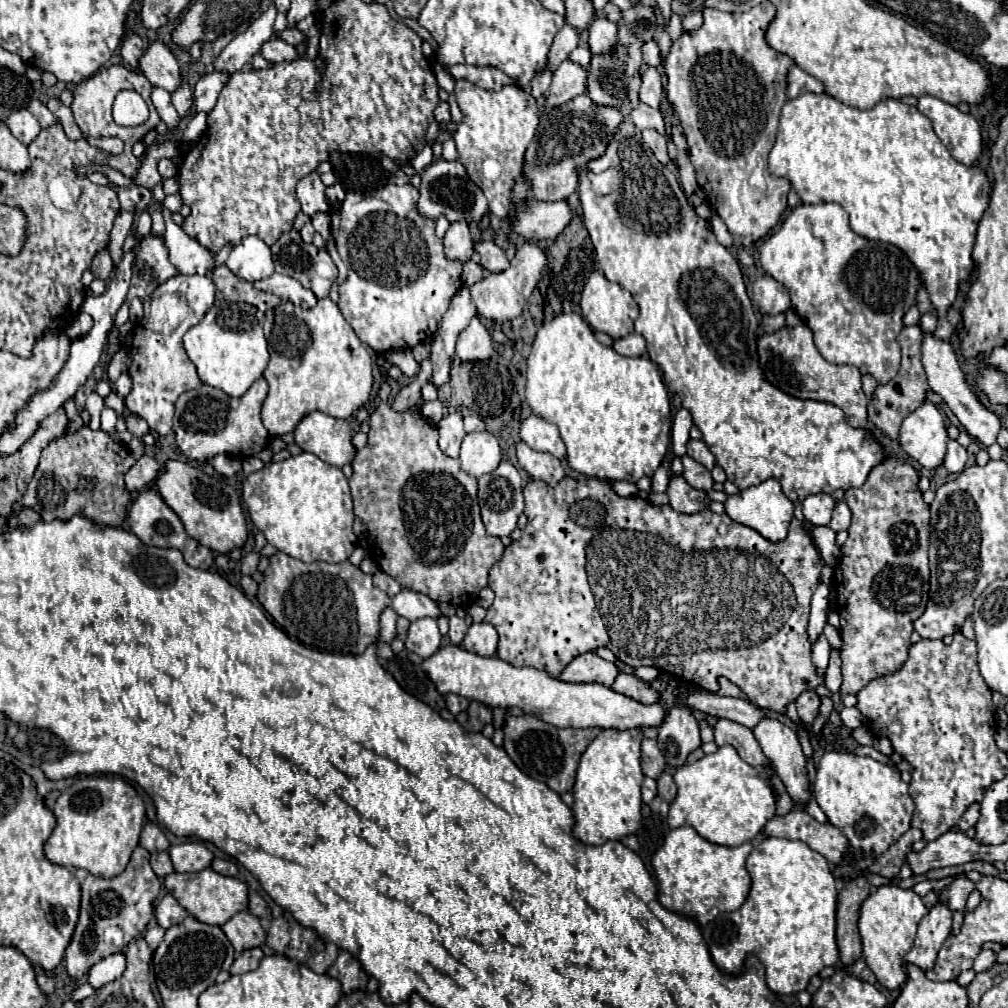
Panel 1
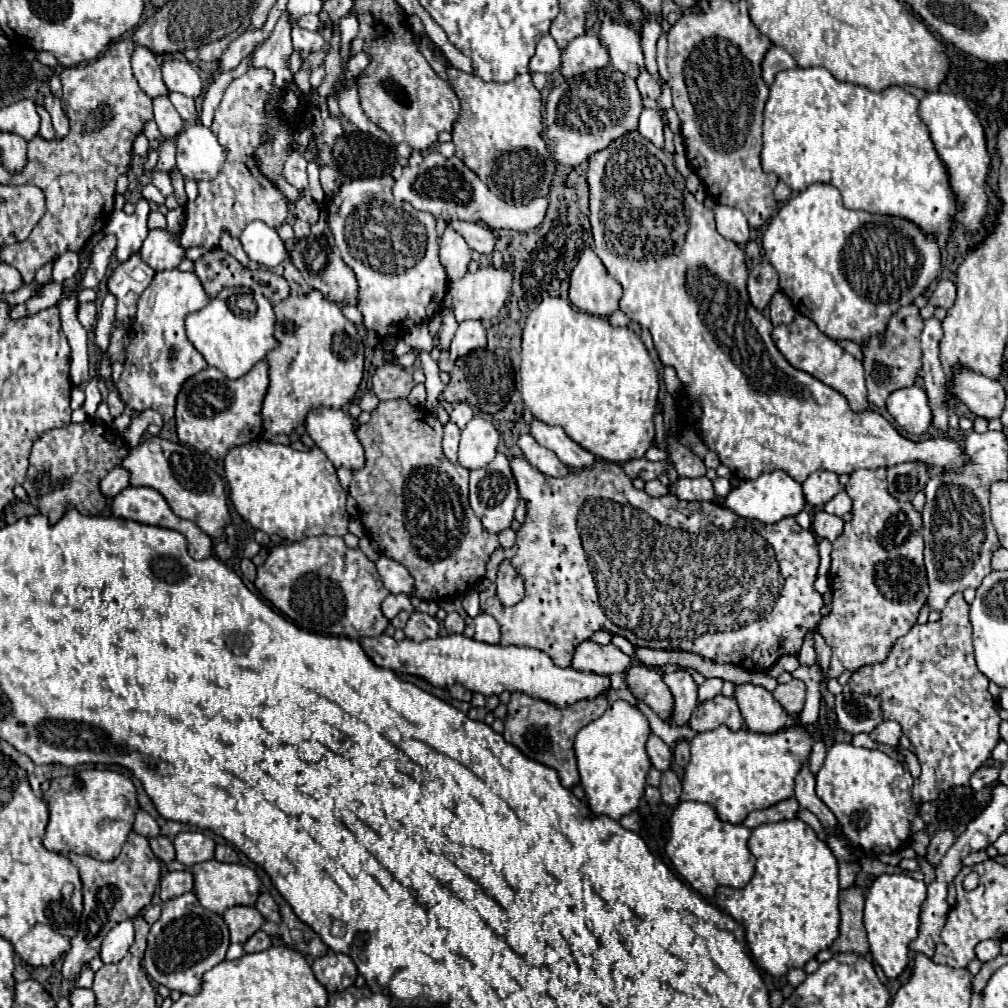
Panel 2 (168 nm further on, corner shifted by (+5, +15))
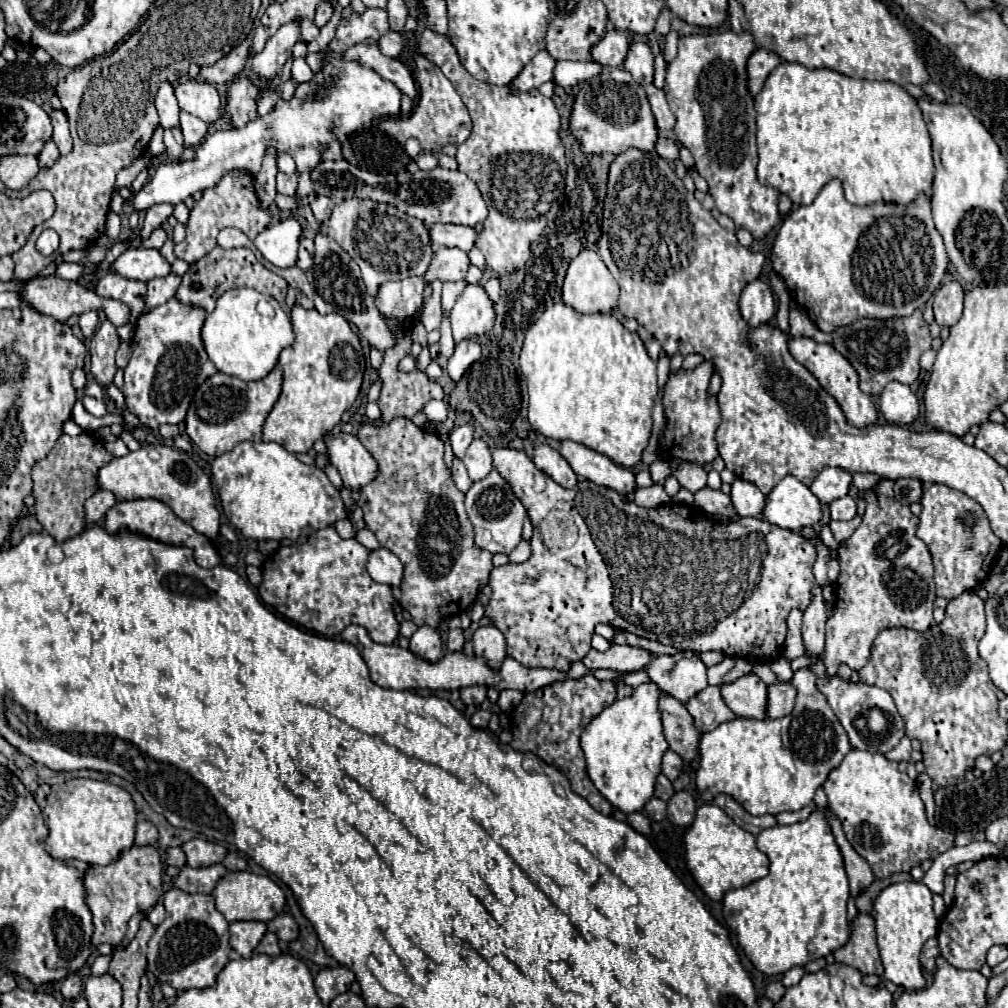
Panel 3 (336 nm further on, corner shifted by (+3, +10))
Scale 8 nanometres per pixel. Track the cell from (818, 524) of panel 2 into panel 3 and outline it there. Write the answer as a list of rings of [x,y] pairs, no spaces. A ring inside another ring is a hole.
[[[856,516],[856,518],[852,518],[850,522],[836,522],[836,520],[832,520],[832,522],[830,522],[830,528],[832,528],[834,538],[836,538],[838,542],[844,542],[844,540],[848,540],[848,538],[852,536],[852,532],[860,526],[860,522],[862,522],[862,516]]]

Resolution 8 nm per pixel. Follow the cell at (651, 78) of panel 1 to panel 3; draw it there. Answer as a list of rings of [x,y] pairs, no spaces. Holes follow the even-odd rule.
[[[650,84],[650,86],[646,86],[646,94],[648,94],[652,114],[654,114],[654,120],[656,120],[658,128],[660,130],[672,130],[674,124],[676,124],[676,118],[674,118],[674,114],[670,112],[670,108],[666,104],[664,92],[660,88],[656,88],[654,84]]]

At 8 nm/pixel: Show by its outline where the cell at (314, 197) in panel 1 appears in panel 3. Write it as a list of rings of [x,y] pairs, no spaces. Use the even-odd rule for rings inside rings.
[[[278,172],[278,176],[276,176],[276,192],[278,194],[292,196],[296,192],[296,186],[298,186],[296,174],[282,174],[282,172]]]

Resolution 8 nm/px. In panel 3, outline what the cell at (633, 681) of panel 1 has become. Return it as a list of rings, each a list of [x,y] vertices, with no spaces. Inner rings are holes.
[[[670,694],[660,696],[660,712],[664,724],[664,736],[670,750],[680,754],[684,760],[694,760],[698,756],[700,732],[694,726],[694,718],[688,714],[686,706],[672,698]]]

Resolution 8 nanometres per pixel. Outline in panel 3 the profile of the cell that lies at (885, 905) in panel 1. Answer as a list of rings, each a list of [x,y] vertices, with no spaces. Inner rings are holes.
[[[902,882],[884,888],[876,902],[876,934],[880,958],[884,964],[884,978],[892,980],[896,986],[904,990],[920,990],[926,986],[926,978],[922,974],[920,952],[928,938],[938,934],[938,920],[932,910],[932,892],[922,882]]]

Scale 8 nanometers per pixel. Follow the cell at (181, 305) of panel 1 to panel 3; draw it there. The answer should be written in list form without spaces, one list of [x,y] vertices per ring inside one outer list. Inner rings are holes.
[[[172,298],[136,322],[132,358],[124,370],[122,392],[128,410],[134,412],[144,426],[158,430],[162,424],[184,422],[196,388],[218,372],[202,346],[200,330],[204,318],[206,312],[202,308],[186,306]]]

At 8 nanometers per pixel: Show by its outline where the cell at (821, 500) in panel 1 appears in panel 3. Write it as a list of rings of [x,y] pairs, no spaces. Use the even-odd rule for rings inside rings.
[[[822,468],[818,478],[812,482],[810,490],[818,496],[822,504],[830,504],[836,498],[842,498],[848,494],[852,484],[852,474],[842,468]]]

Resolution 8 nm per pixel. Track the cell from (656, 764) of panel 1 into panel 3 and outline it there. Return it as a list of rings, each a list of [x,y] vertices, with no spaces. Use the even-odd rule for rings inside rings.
[[[668,750],[668,752],[664,754],[664,760],[662,760],[662,774],[664,774],[670,782],[674,782],[674,780],[678,778],[682,766],[684,766],[684,760],[682,760],[676,752]]]

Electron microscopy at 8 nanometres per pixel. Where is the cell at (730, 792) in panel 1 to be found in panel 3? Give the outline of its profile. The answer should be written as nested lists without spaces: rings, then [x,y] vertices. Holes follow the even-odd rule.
[[[802,668],[794,672],[790,684],[798,690],[792,714],[778,720],[738,716],[702,734],[700,768],[696,772],[696,786],[702,800],[710,800],[716,794],[730,794],[754,816],[796,812],[812,804],[814,792],[840,766],[852,746],[824,694],[816,688],[814,672]]]

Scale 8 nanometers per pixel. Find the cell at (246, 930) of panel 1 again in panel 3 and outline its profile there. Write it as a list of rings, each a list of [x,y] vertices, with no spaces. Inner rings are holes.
[[[232,922],[230,924],[230,946],[242,958],[252,958],[264,934],[266,934],[264,922]]]

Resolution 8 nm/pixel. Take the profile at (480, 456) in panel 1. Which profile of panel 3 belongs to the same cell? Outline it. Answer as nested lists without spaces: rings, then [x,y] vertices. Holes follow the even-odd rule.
[[[480,438],[472,440],[472,444],[470,444],[462,462],[464,462],[472,482],[486,478],[486,474],[490,474],[490,470],[492,470],[492,454],[490,454],[488,444]]]

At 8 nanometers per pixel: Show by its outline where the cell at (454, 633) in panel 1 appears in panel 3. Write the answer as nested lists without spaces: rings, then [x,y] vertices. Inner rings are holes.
[[[460,628],[450,630],[450,634],[448,634],[448,650],[450,652],[460,652],[462,646],[464,646],[464,632]]]

